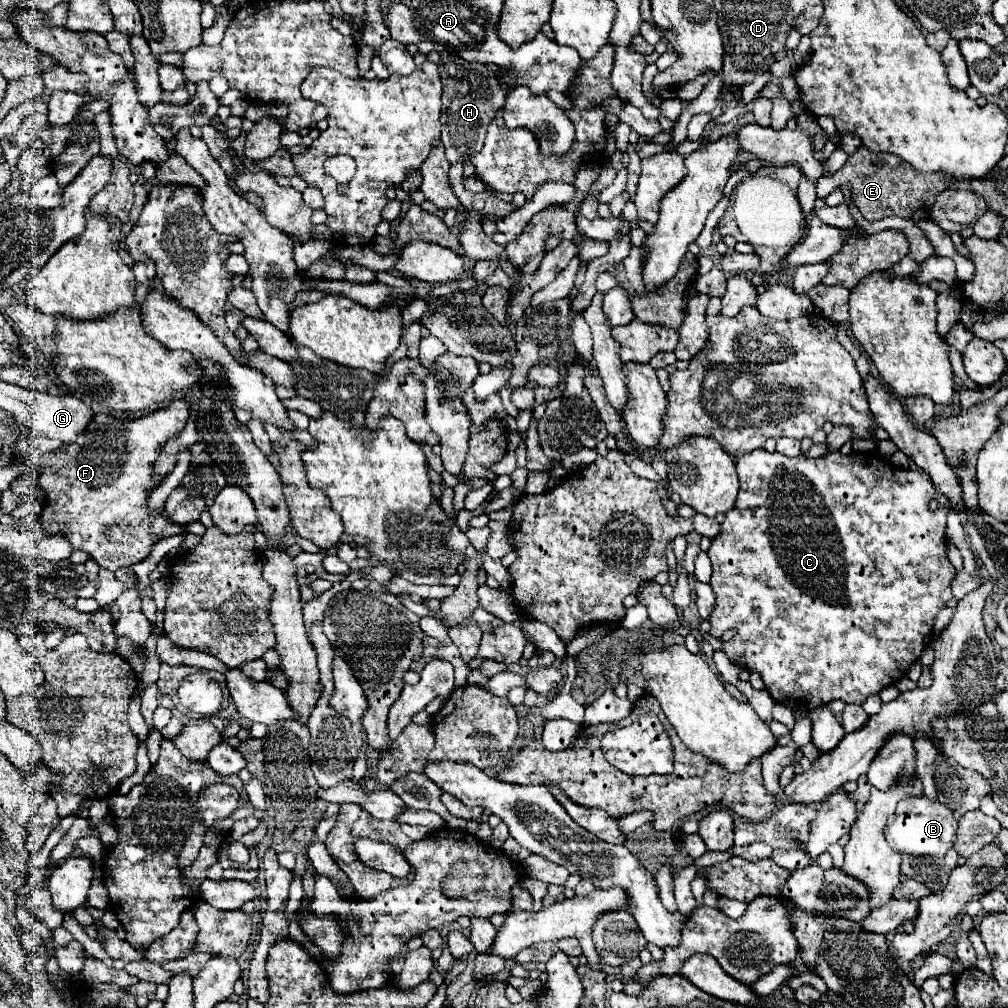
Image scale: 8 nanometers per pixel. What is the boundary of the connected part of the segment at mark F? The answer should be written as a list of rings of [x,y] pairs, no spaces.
[[[180,399],[164,409],[158,409],[138,419],[94,413],[92,421],[86,425],[84,433],[76,437],[74,443],[62,445],[52,453],[42,455],[38,463],[38,471],[40,471],[40,487],[46,493],[46,503],[42,509],[44,529],[48,529],[48,533],[68,533],[68,529],[72,529],[72,535],[68,535],[70,545],[74,549],[86,551],[92,559],[98,561],[102,569],[110,569],[110,571],[144,561],[150,555],[150,549],[156,541],[164,537],[180,535],[184,527],[172,523],[164,507],[152,513],[148,509],[148,497],[158,485],[162,485],[162,479],[156,477],[154,473],[154,463],[162,447],[184,431],[190,419],[190,411],[192,411],[190,403],[186,399]]]

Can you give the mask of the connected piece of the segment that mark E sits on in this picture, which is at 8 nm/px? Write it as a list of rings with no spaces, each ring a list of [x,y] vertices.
[[[860,147],[854,155],[848,157],[846,165],[832,173],[823,175],[816,183],[816,195],[824,199],[838,187],[848,187],[850,199],[854,207],[864,215],[868,221],[878,221],[890,215],[898,215],[910,221],[930,219],[928,213],[936,201],[936,195],[946,189],[946,173],[920,173],[912,169],[904,159],[888,153],[872,153],[866,147]]]

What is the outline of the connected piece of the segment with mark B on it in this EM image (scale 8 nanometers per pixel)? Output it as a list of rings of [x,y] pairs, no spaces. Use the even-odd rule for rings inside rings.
[[[918,797],[918,799],[900,801],[896,813],[892,815],[892,821],[888,821],[888,829],[884,829],[884,835],[890,847],[900,853],[944,857],[946,851],[956,841],[956,827],[958,827],[958,821],[946,805],[938,801],[930,801],[926,797]]]

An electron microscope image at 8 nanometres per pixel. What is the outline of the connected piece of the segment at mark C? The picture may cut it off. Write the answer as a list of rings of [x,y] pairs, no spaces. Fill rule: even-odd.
[[[756,449],[756,453],[746,453],[744,457],[738,457],[736,469],[740,475],[738,499],[734,503],[734,509],[726,513],[722,531],[718,537],[712,539],[712,547],[708,551],[714,567],[710,585],[716,593],[716,609],[710,617],[710,635],[720,639],[726,631],[734,631],[734,635],[724,641],[724,653],[728,655],[728,659],[742,669],[758,671],[776,703],[802,711],[816,709],[834,699],[860,705],[868,695],[880,693],[880,689],[902,679],[910,665],[918,661],[922,651],[930,645],[934,619],[946,607],[946,601],[952,599],[950,583],[956,575],[956,569],[946,557],[944,529],[950,503],[946,497],[936,493],[936,487],[932,485],[928,473],[918,469],[896,469],[896,465],[884,461],[884,457],[876,457],[876,453],[840,455],[836,451],[818,459],[806,459],[804,455],[788,459],[780,453],[768,453],[764,449]],[[932,499],[942,503],[936,511],[930,509]]]

